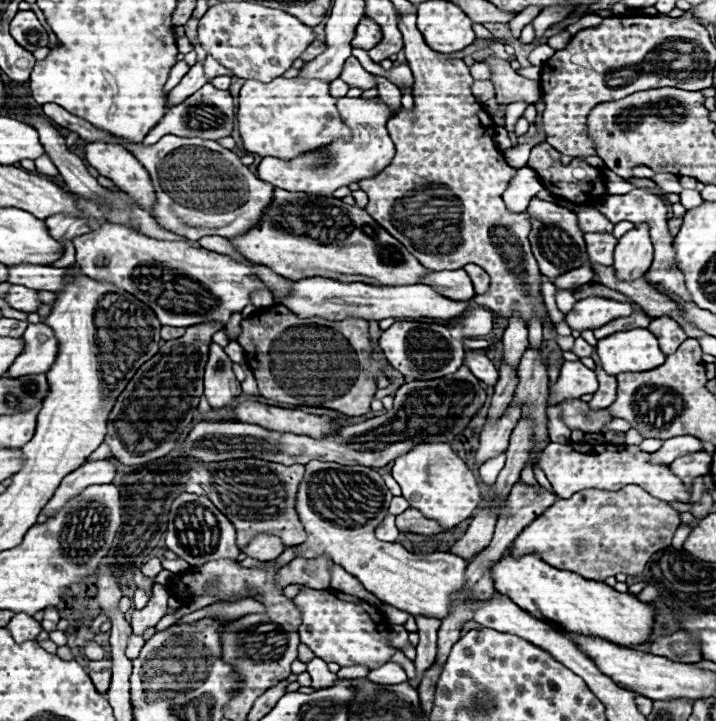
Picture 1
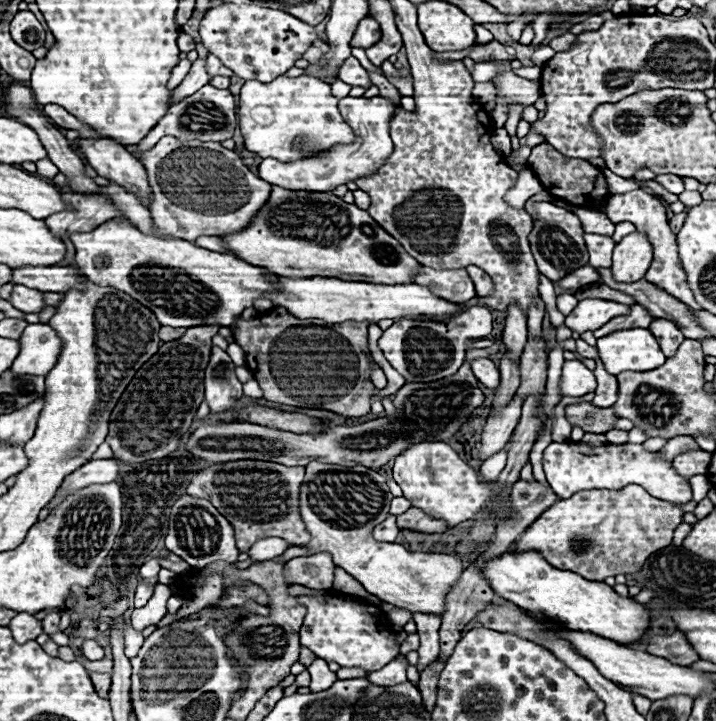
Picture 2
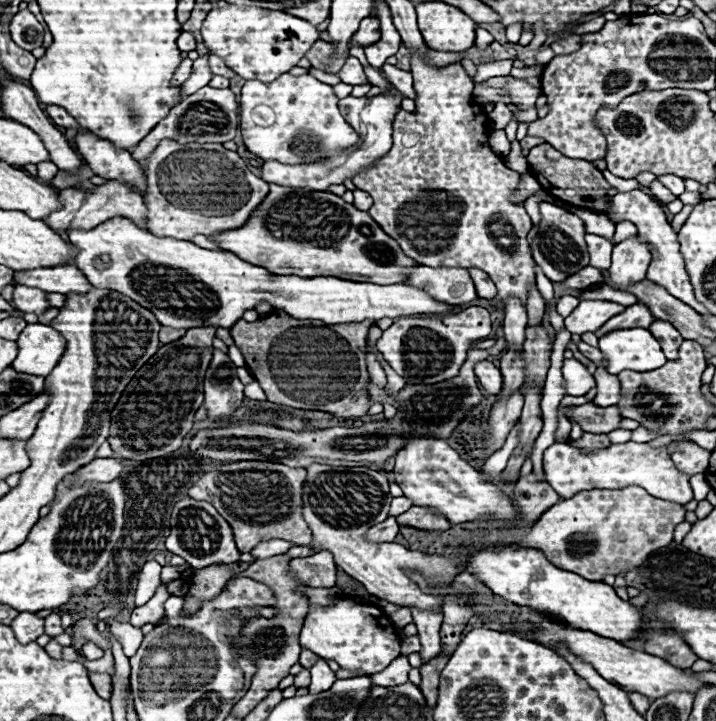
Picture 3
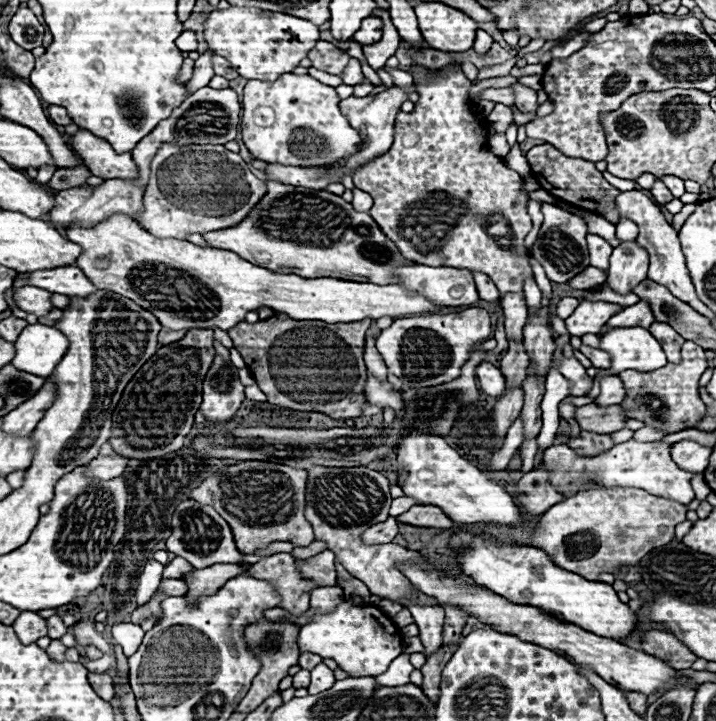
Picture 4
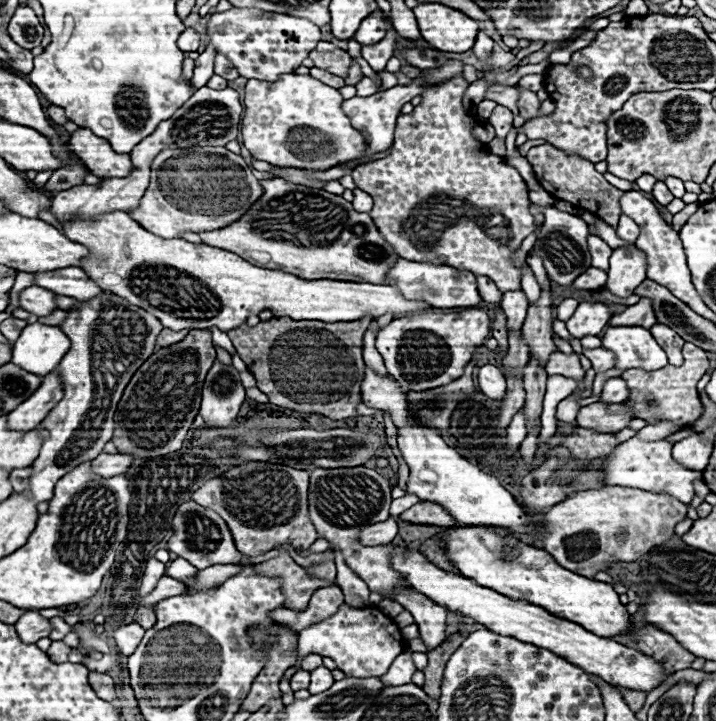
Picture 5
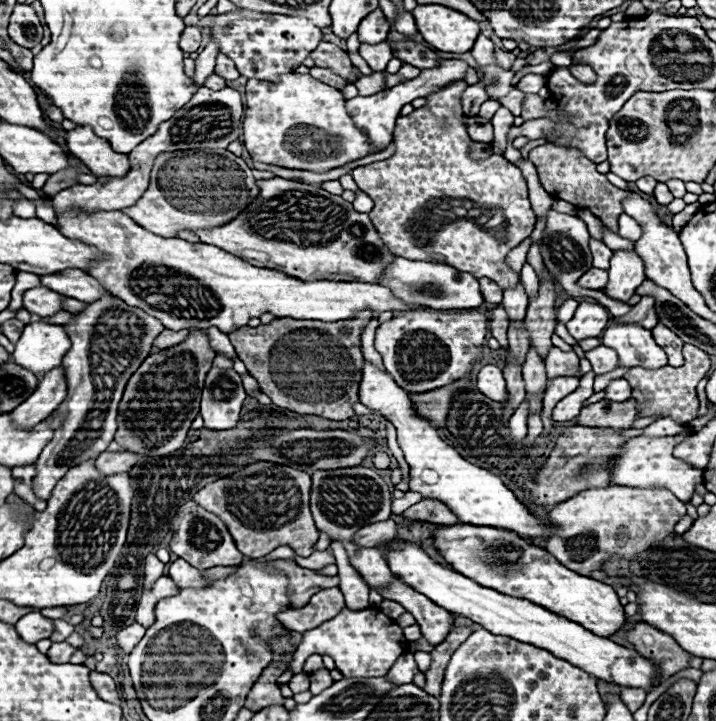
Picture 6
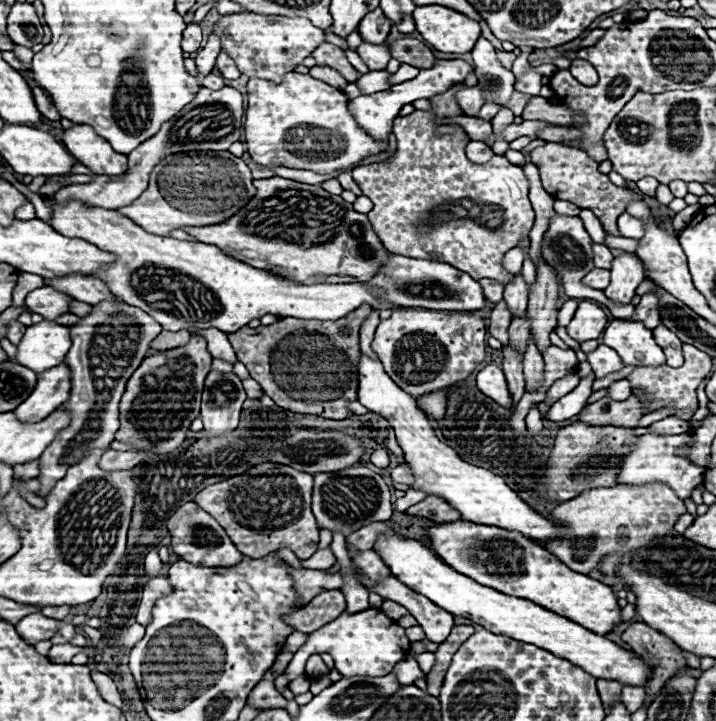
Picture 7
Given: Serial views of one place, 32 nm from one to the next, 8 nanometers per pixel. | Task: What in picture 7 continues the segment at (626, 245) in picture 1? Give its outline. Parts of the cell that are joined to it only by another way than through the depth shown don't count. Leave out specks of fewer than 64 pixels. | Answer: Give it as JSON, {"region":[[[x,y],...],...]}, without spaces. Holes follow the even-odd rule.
{"region":[[[630,254],[618,256],[612,262],[610,274],[612,274],[612,282],[604,290],[604,294],[616,304],[628,304],[634,296],[634,290],[644,280],[640,260],[636,256],[630,256]]]}

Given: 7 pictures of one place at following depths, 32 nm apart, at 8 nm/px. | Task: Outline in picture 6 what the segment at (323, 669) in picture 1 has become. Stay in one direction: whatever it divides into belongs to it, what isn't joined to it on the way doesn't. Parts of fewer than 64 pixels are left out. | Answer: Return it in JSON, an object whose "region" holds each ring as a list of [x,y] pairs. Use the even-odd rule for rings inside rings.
{"region":[[[318,670],[314,676],[310,676],[310,692],[312,694],[320,694],[322,690],[330,688],[332,686],[332,678],[330,678],[330,672],[328,670]]]}

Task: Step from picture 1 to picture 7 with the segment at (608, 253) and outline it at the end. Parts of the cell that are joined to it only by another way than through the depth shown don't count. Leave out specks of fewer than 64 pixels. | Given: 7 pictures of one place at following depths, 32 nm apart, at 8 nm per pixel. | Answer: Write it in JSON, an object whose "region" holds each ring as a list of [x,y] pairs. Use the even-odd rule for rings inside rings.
{"region":[[[594,244],[594,264],[600,268],[610,268],[612,266],[614,256],[610,254],[610,250],[602,244]]]}

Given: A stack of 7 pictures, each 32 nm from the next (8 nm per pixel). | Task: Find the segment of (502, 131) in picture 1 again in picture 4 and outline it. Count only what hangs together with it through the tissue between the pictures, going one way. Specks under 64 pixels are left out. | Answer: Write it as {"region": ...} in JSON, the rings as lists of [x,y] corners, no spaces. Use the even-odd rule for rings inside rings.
{"region":[[[495,133],[487,142],[490,151],[496,156],[504,158],[510,150],[504,134]]]}

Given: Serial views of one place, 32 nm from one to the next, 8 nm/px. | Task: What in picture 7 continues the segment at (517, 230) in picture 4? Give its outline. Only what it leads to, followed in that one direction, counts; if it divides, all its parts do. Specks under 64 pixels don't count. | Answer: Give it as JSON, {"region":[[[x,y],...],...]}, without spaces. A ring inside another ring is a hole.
{"region":[[[464,84],[454,86],[454,88],[448,90],[446,94],[438,94],[438,96],[434,96],[434,98],[430,98],[430,104],[432,104],[434,114],[424,112],[424,110],[414,110],[414,112],[408,114],[408,116],[398,116],[398,118],[394,120],[394,126],[392,126],[392,130],[394,130],[394,134],[396,134],[396,138],[398,138],[398,150],[396,150],[396,156],[392,158],[392,162],[390,162],[390,164],[382,164],[382,162],[380,162],[380,164],[356,166],[356,168],[352,170],[352,176],[354,176],[356,184],[362,188],[364,196],[368,196],[368,198],[374,202],[374,208],[372,208],[372,212],[368,214],[368,220],[370,220],[374,232],[378,234],[378,238],[382,240],[382,244],[384,244],[390,252],[394,252],[394,254],[406,254],[406,256],[410,256],[410,258],[440,260],[440,262],[446,262],[446,264],[450,264],[450,266],[456,266],[456,268],[462,270],[462,272],[468,272],[468,274],[474,276],[476,280],[480,280],[480,278],[494,278],[494,280],[498,280],[498,282],[502,282],[502,284],[508,284],[508,282],[512,280],[512,274],[508,274],[508,272],[502,268],[502,262],[500,262],[500,260],[502,260],[502,256],[504,256],[510,248],[514,248],[514,246],[518,244],[518,240],[520,240],[524,234],[530,232],[530,228],[532,228],[532,224],[534,224],[534,212],[532,212],[532,206],[530,206],[530,200],[528,200],[530,182],[528,182],[528,178],[524,176],[524,170],[522,170],[520,166],[510,164],[504,156],[494,156],[494,158],[492,158],[490,162],[486,162],[486,164],[472,164],[472,162],[466,158],[466,154],[464,154],[464,148],[466,148],[468,140],[466,140],[466,132],[462,132],[462,130],[458,130],[458,132],[454,132],[454,134],[448,134],[448,136],[436,136],[436,132],[434,132],[436,126],[438,126],[436,120],[444,118],[444,114],[460,114],[460,106],[452,100],[452,96],[454,96],[456,90],[462,88],[462,86],[464,86]]]}

